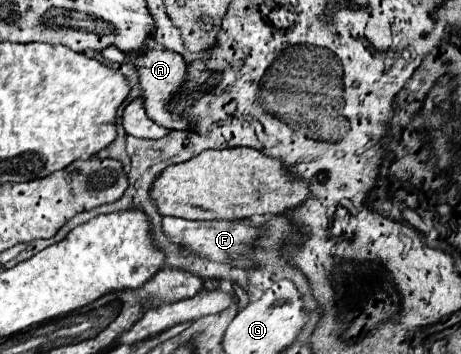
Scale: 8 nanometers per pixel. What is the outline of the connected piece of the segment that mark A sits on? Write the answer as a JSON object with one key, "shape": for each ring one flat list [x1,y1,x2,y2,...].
{"shape":[[107,46,105,50,101,50,101,56,103,56,105,60,109,60,109,62,119,62,119,64,131,62,131,64,135,66,137,76,139,76,141,96,145,98,147,116,149,116,155,124,159,124,159,126,163,126,163,128,167,128,167,130,171,130,171,128,187,128,187,126,189,126,187,120,181,120,181,118,177,118,177,116,173,116,173,114,167,112,167,102,169,102,169,98,177,92,177,88,183,84,185,72,187,72,187,64,185,64,185,60,181,58,181,54,175,54,173,50,149,48,149,46,147,46,147,50,139,50,139,52,123,52,123,50,115,48,115,46]]}

